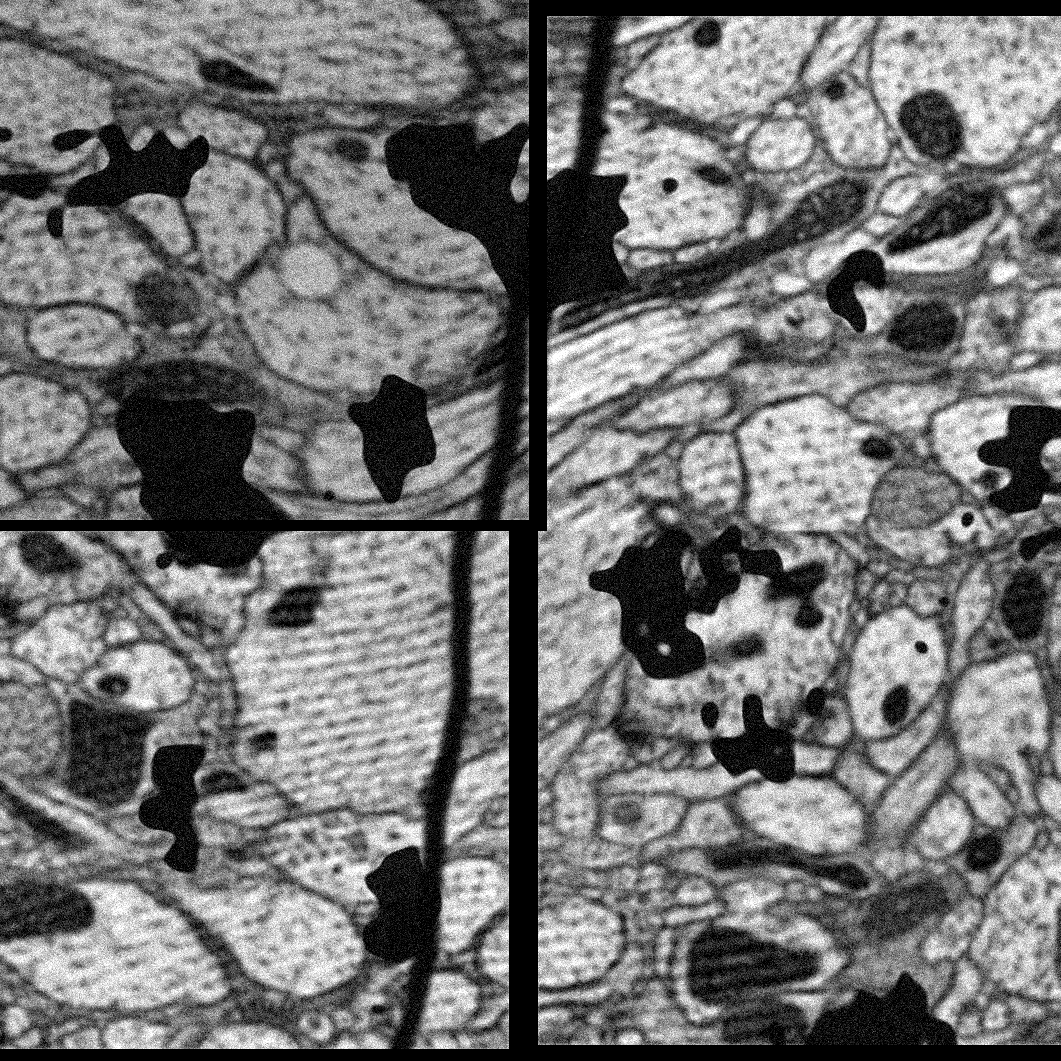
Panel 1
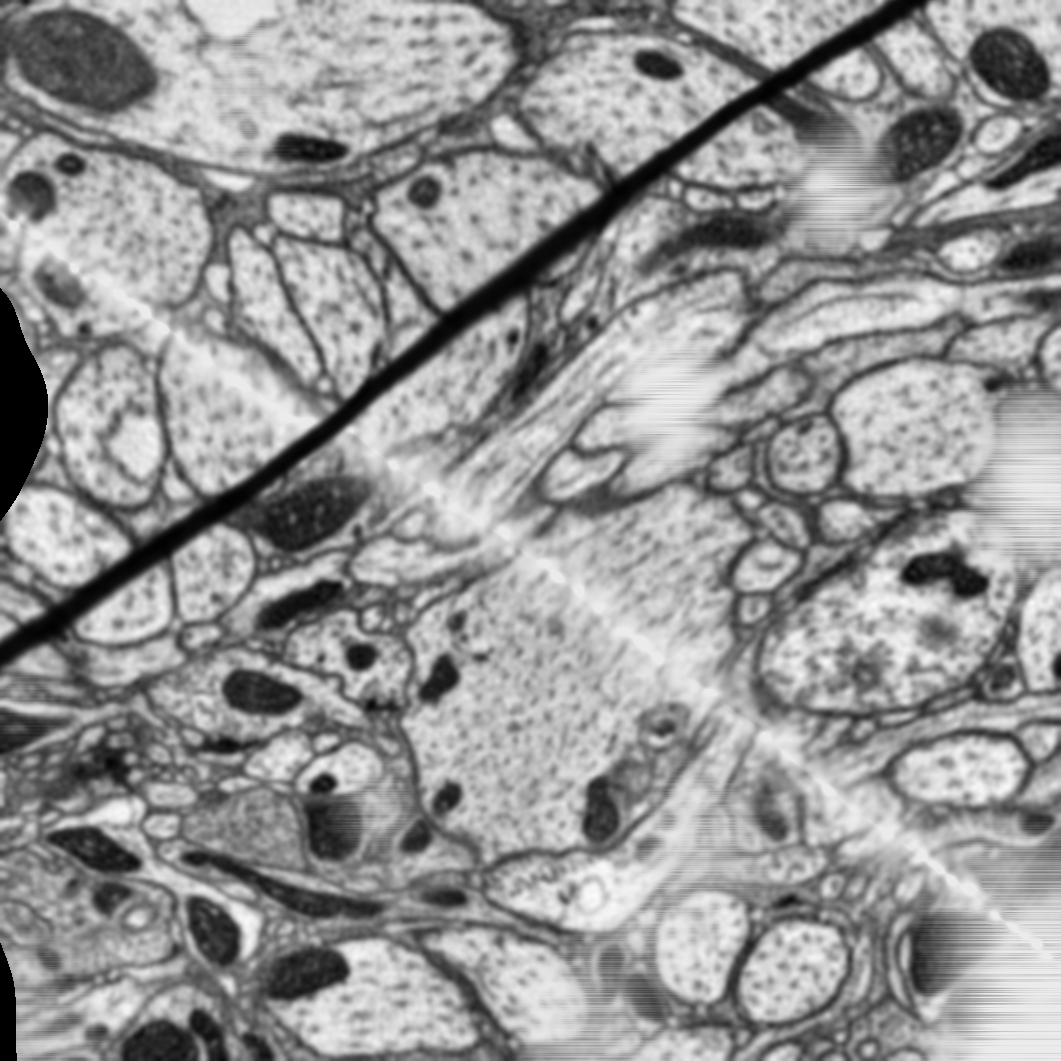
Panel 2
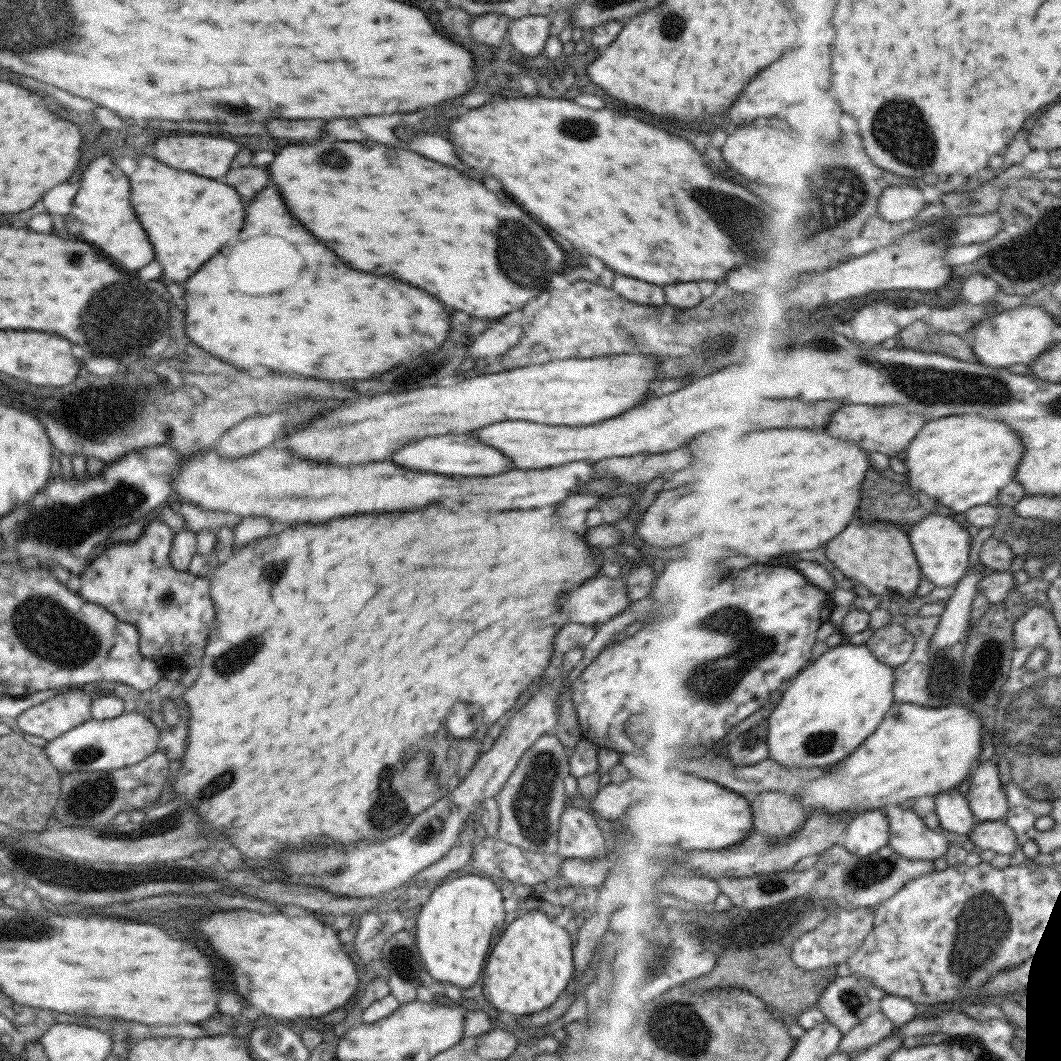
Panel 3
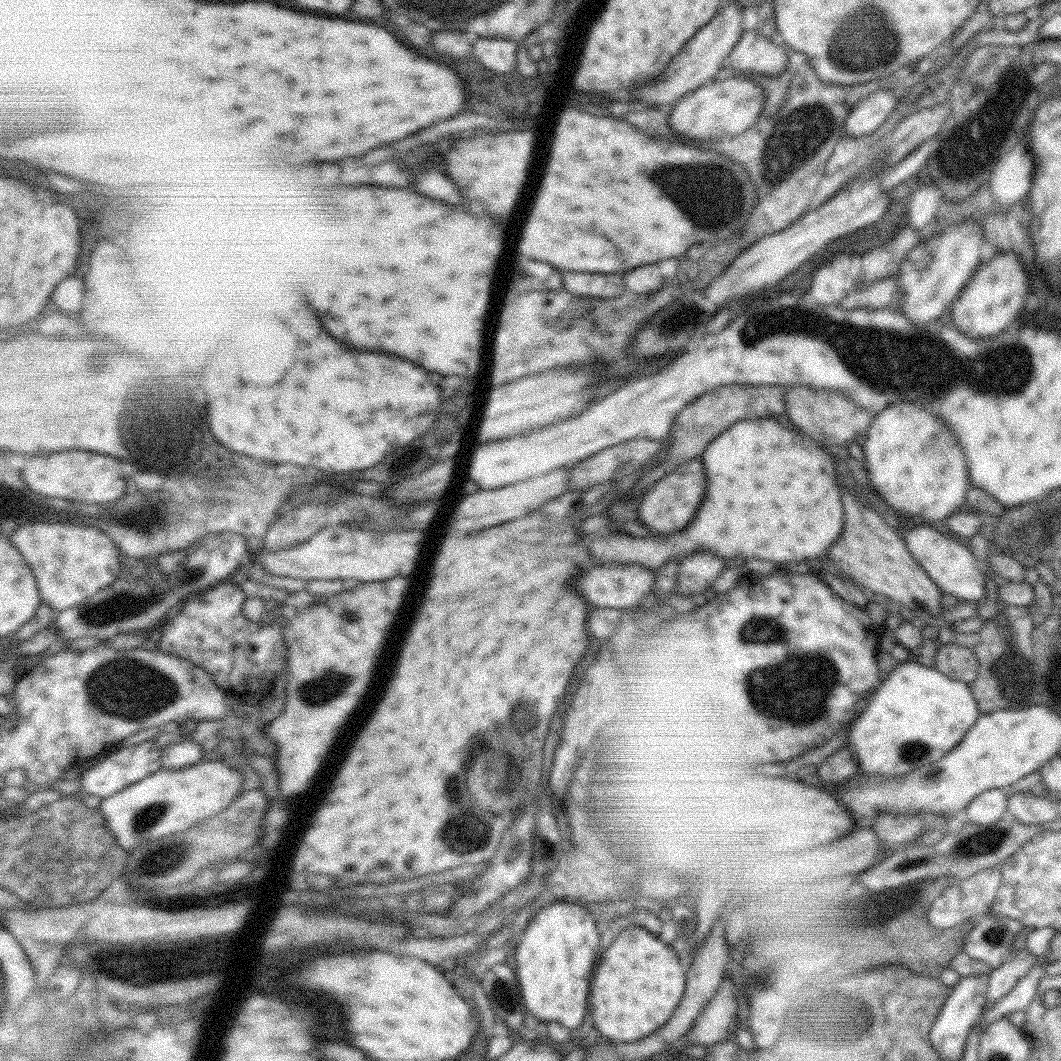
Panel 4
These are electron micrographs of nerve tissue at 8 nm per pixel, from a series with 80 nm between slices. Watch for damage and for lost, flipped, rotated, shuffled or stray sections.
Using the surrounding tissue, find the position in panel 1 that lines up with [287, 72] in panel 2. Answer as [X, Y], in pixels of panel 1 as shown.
[242, 10]

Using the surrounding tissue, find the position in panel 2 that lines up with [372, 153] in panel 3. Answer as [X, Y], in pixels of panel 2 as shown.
[460, 169]

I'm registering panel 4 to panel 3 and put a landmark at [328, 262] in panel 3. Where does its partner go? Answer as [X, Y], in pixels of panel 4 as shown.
[320, 343]

